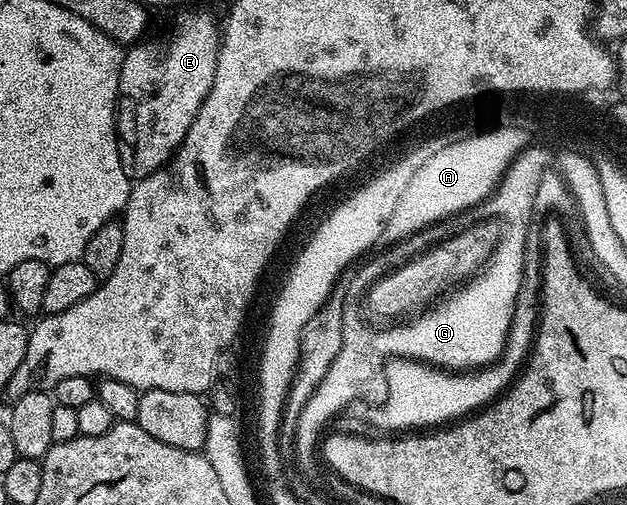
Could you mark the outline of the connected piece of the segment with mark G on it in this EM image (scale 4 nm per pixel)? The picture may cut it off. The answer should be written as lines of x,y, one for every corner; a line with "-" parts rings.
524,239
500,244
499,254
492,259
491,268
482,281
461,286
461,292
439,300
428,317
412,327
396,329
384,335
408,335
408,359
431,363
440,359
445,369
479,369
484,359
492,359
500,351
500,339
504,339
504,327
508,327
508,311
512,311
512,295
516,295
516,283
520,283
520,246

